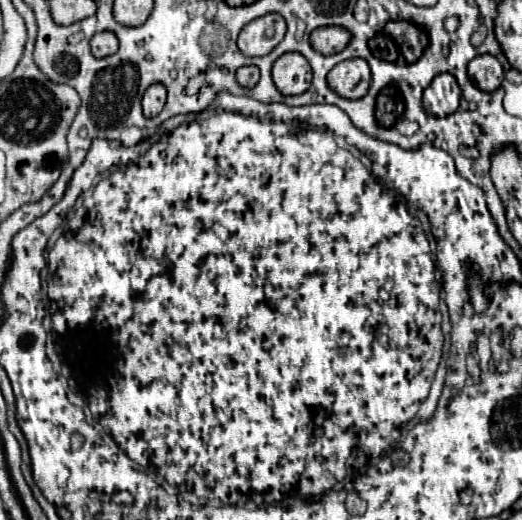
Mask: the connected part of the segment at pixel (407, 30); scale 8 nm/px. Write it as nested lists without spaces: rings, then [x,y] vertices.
[[[391,20],[391,22],[387,22],[385,30],[387,30],[387,34],[391,34],[395,38],[395,42],[399,44],[401,54],[405,56],[407,62],[417,62],[417,58],[423,54],[423,50],[429,44],[427,32],[421,26],[407,22],[407,20],[401,20],[401,22]]]

